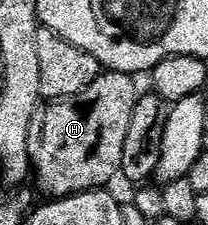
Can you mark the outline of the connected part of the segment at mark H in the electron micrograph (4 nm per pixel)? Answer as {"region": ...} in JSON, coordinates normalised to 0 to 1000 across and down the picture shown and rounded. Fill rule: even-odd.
{"region":[[[510,311],[413,404],[385,404],[346,440],[236,449],[183,476],[168,520],[149,538],[149,609],[130,609],[130,662],[139,667],[139,738],[168,796],[178,778],[178,831],[207,862],[236,867],[216,876],[250,876],[260,889],[327,884],[341,867],[394,867],[404,849],[519,836],[524,809],[553,787],[567,791],[591,716],[591,644],[611,627],[611,573],[630,573],[630,502],[649,502],[649,467],[668,436],[668,400],[659,404],[639,364],[649,351],[635,333],[596,333],[587,316]]]}

